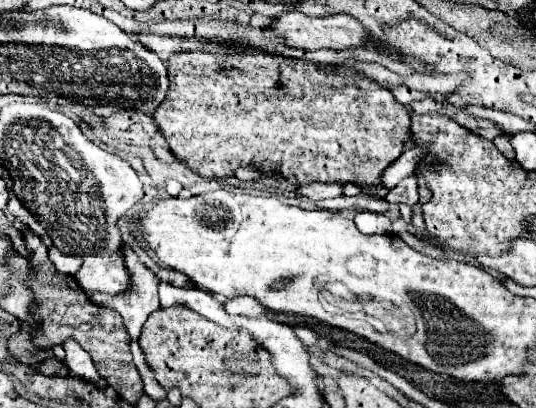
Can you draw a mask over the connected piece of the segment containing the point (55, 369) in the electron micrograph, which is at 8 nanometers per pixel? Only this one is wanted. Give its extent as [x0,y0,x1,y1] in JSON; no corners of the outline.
[39,358,69,376]

